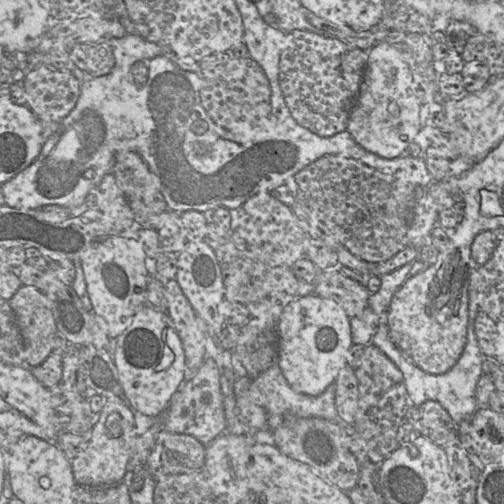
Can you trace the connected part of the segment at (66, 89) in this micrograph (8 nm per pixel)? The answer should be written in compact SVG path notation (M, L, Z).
M49 65L29 69L23 80L26 105L41 121L61 121L73 110L81 83L66 71Z

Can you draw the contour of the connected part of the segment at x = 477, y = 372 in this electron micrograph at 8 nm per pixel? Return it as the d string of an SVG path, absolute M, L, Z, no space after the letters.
M468 320L466 343L458 361L449 371L441 375L427 373L409 360L390 338L390 333L385 323L377 326L372 344L378 347L401 371L411 404L417 407L428 400L437 401L457 424L465 419L470 419L479 407L476 400L476 386L483 374L483 354L475 335L474 321Z

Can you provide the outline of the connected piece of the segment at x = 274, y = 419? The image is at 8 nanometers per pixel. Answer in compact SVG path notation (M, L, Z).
M276 363L250 381L248 398L254 404L261 406L266 411L266 429L268 431L274 430L286 415L297 417L320 417L328 420L337 420L334 383L329 385L322 394L316 397L296 393L288 385Z

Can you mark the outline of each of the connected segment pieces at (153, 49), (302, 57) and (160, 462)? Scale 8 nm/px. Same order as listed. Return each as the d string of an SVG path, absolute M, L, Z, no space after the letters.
M128 33L121 38L110 39L109 45L115 57L114 70L126 76L131 72L135 63L149 61L163 55L158 44Z
M302 30L289 32L280 56L279 83L294 120L321 137L345 131L361 87L368 53L369 50L350 47L322 33Z
M161 428L146 461L149 474L156 480L168 474L192 473L203 469L205 446L187 434L170 433Z

